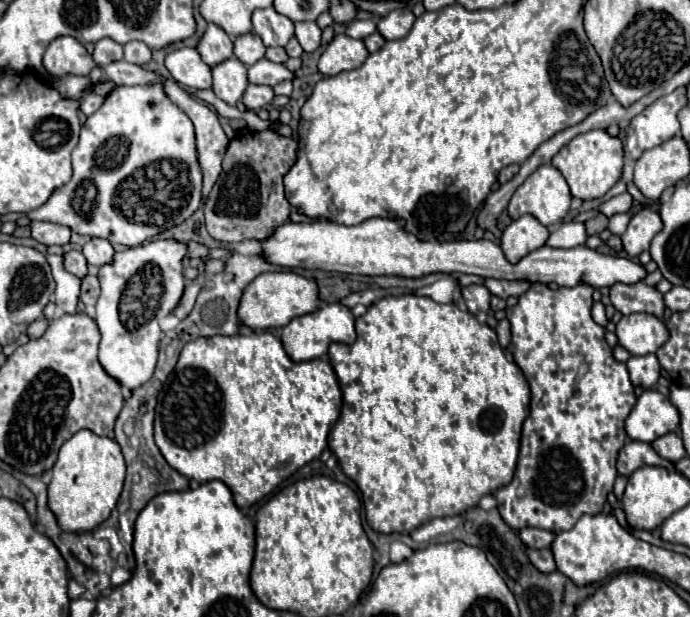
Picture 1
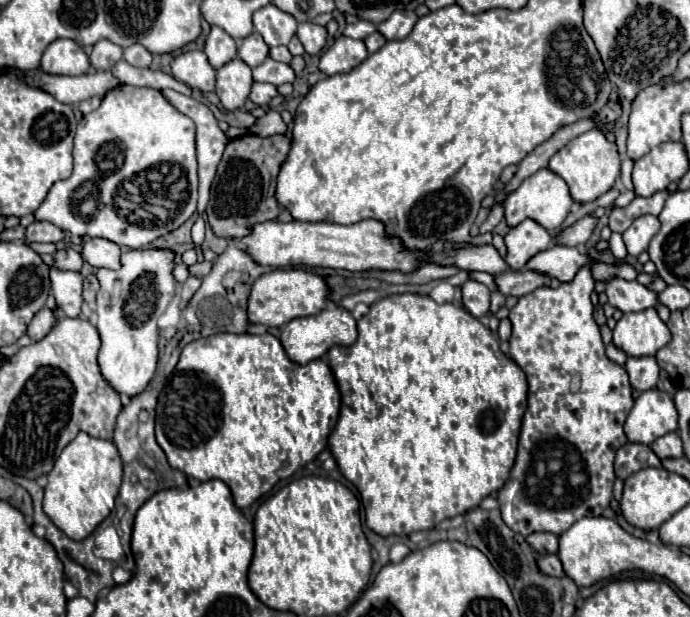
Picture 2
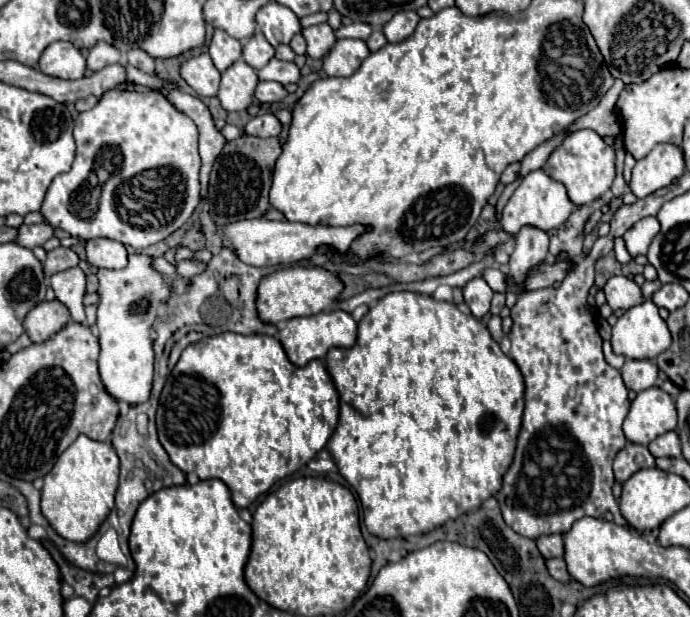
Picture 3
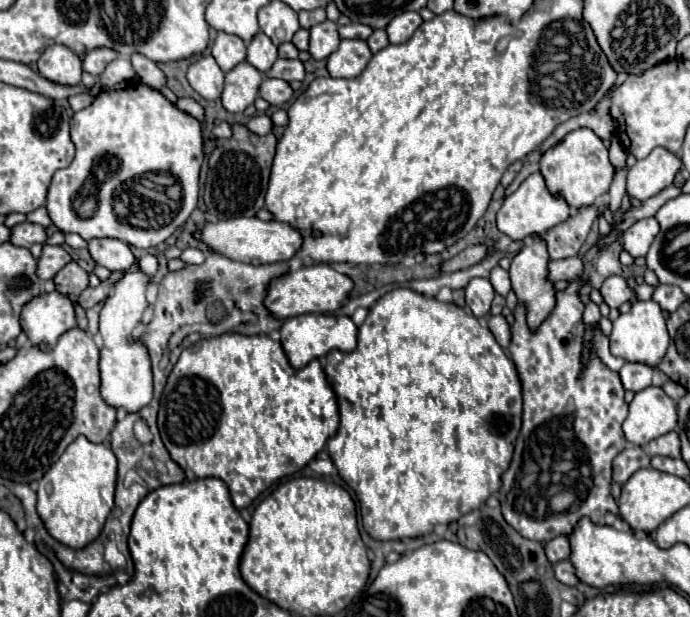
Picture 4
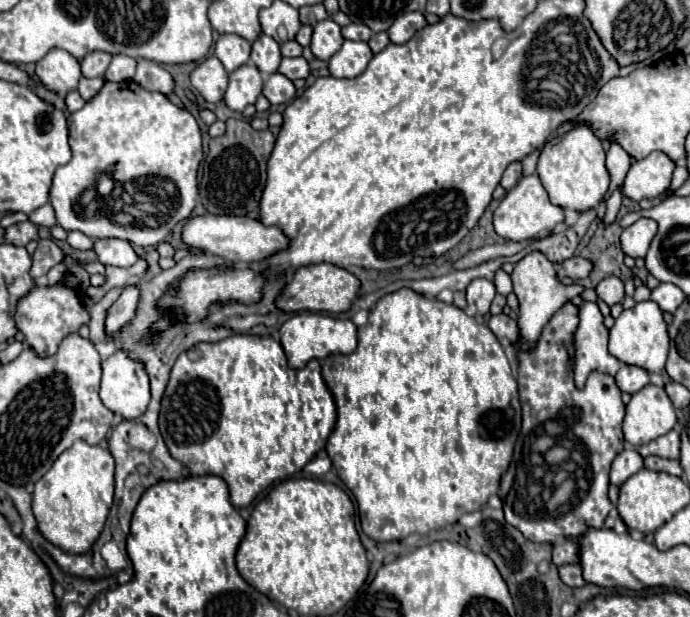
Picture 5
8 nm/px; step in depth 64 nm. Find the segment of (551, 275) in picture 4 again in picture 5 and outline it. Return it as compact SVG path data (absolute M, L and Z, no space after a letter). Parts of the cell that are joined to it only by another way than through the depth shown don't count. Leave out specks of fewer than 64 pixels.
M572 256L568 260L564 260L562 264L558 264L558 278L572 278L572 280L578 280L578 278L586 278L592 270L592 264L582 258L582 256Z

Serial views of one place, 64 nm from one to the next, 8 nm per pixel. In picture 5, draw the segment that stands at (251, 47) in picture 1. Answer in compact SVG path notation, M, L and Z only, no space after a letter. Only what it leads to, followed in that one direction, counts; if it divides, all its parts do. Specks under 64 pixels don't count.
M262 34L258 40L252 42L252 54L250 60L258 66L262 74L274 74L278 70L278 64L282 60L280 46L270 36Z

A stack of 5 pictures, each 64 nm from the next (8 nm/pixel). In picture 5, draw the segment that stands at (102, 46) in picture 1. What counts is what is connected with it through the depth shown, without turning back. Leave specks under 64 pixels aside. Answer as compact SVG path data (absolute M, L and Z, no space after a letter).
M90 52L90 54L86 54L80 62L82 76L86 76L86 78L104 76L110 60L112 60L112 54L108 54L108 52Z

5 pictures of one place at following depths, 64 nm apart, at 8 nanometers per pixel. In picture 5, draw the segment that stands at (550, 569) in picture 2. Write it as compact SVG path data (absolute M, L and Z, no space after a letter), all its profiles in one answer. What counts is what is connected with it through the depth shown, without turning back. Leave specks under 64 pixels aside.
M574 562L574 564L564 564L558 568L560 572L560 578L564 584L568 586L584 586L584 578L582 578L582 572L580 572L580 566Z

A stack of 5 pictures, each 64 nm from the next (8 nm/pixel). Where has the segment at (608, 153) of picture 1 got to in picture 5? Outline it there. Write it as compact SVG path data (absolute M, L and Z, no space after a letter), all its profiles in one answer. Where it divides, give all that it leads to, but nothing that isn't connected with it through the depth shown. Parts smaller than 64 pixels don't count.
M578 126L568 134L548 142L538 158L538 176L550 194L550 200L564 210L588 210L596 208L602 196L608 192L610 174L606 168L606 152L600 138L586 126Z

